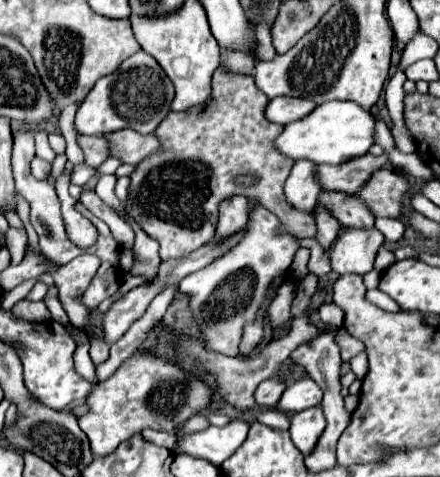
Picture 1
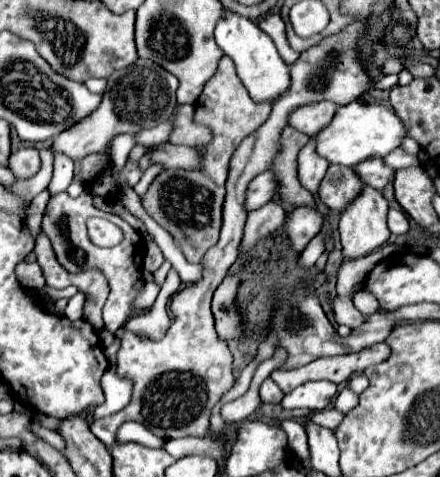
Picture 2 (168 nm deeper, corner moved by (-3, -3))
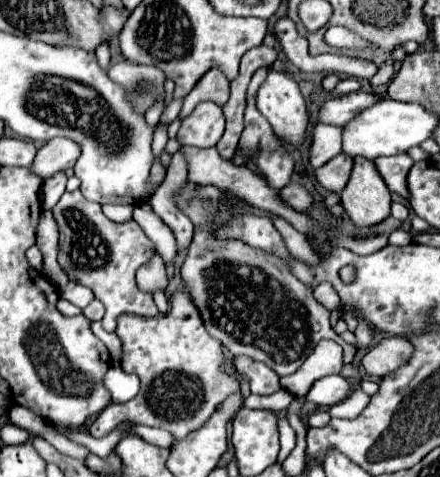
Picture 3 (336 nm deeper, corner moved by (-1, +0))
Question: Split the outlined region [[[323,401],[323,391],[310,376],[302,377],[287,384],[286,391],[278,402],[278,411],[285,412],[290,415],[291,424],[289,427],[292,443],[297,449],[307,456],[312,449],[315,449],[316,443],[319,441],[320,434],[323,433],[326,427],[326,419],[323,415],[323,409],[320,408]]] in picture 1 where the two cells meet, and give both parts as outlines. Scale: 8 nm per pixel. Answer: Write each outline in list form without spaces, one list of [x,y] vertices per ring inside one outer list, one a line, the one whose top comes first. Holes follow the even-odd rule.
[[[310,376],[302,377],[287,384],[286,391],[278,402],[278,411],[288,415],[304,411],[311,407],[321,406],[323,401],[323,391]]]
[[[319,406],[311,407],[290,415],[290,418],[291,441],[303,453],[303,456],[307,456],[312,449],[315,449],[320,434],[327,425],[323,409]]]

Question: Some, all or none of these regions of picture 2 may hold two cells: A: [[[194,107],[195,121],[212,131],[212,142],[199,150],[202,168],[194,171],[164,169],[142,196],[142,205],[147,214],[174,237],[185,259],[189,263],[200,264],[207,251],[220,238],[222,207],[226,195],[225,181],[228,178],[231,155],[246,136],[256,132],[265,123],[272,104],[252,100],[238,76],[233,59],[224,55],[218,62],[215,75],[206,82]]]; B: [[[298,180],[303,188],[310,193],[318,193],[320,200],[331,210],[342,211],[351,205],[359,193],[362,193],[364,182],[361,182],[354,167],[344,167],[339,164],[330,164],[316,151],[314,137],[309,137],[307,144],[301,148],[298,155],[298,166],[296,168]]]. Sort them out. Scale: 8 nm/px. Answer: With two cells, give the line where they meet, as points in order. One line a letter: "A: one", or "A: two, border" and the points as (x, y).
A: one
B: two, border (330, 164), (320, 180), (318, 192)

